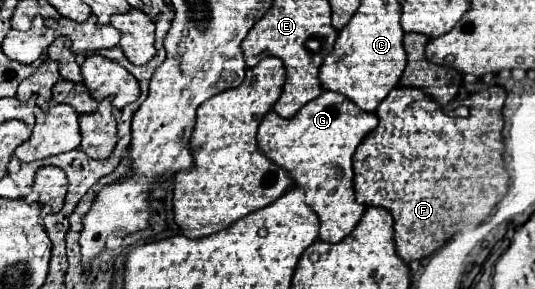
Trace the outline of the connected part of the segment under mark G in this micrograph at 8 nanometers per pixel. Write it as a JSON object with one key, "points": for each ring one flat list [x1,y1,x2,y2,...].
{"points":[[322,91,320,97,312,99,306,107,302,107,294,117,284,119,276,115,274,111,268,111,266,117,260,123,258,129,258,145,264,149,264,153,274,159,280,167,292,173,294,183,300,185,306,191,306,203,316,211,320,219,320,239,328,243,338,243,342,241,362,219,366,205,358,203,354,197,354,173,352,173,352,155,360,141,378,125,378,119,374,113,366,113,358,109,350,99,342,97,340,93,334,91]]}

